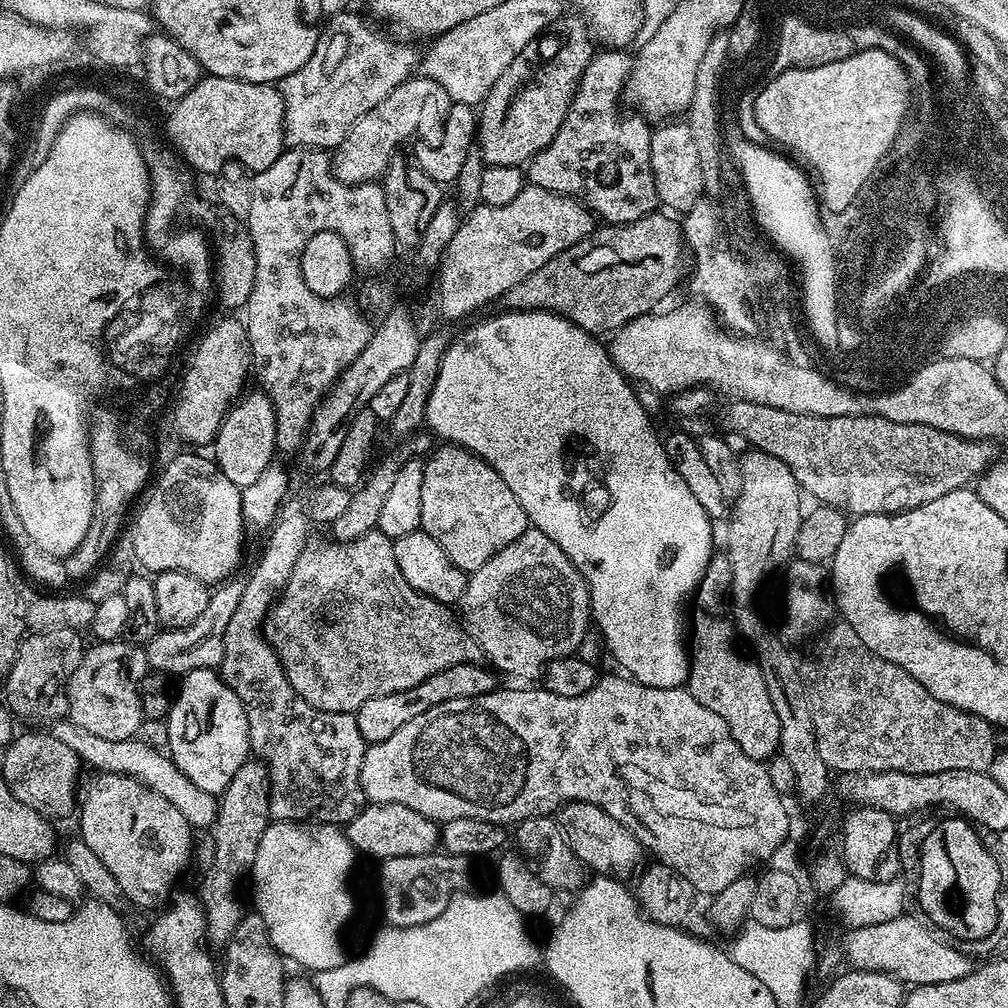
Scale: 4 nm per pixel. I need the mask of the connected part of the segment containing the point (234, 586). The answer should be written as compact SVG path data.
M229 578L219 586L211 589L212 597L202 618L185 628L170 628L157 632L153 640L148 641L146 651L148 654L148 667L160 672L185 673L195 668L219 669L224 657L224 635L230 626L230 618L242 599L244 590L243 579Z

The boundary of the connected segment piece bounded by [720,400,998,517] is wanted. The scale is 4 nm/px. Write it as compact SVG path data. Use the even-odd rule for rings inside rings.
M732 400L720 412L720 424L728 432L737 432L738 435L744 436L744 440L753 449L770 454L786 466L794 474L794 478L799 482L801 489L808 492L820 504L828 504L832 508L838 508L845 514L851 514L853 517L869 516L870 514L882 514L891 516L898 512L909 512L915 508L926 506L926 502L934 502L934 498L942 498L942 494L950 494L950 490L969 487L973 482L979 481L984 471L997 463L996 456L997 446L991 439L989 440L968 440L966 437L958 437L952 433L946 433L942 430L935 429L934 426L903 424L894 422L886 417L880 416L846 416L846 417L815 417L814 414L791 413L790 410L778 410L774 406L762 406L758 402L746 402L745 400Z

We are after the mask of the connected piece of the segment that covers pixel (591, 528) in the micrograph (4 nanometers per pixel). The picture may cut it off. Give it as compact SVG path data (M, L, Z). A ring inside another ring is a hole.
M504 310L501 316L492 316L489 320L466 329L457 340L453 339L449 343L440 363L438 378L432 391L434 416L436 412L436 426L432 432L435 437L441 436L441 441L473 452L489 466L496 468L506 486L510 486L510 490L518 498L531 527L549 534L555 533L555 528L564 528L564 540L562 539L560 549L579 570L580 577L588 583L590 616L595 627L596 624L600 627L613 658L625 668L623 671L637 684L645 684L648 688L678 688L688 679L690 663L690 656L686 651L684 599L688 596L688 600L700 587L704 572L711 562L714 553L712 547L714 520L706 514L706 510L702 510L702 506L698 506L698 500L690 494L682 478L678 478L661 437L656 437L656 432L652 429L653 417L639 402L637 389L614 363L609 349L605 345L603 348L596 340L599 339L593 333L582 330L578 325L571 324L566 318L555 316L552 312Z

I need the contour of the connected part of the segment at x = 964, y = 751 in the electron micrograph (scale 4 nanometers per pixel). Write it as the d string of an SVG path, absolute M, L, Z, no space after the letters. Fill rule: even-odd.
M836 623L813 646L812 653L798 664L800 677L804 680L804 687L808 689L808 701L818 738L818 754L822 754L822 762L826 762L829 770L836 774L905 772L921 776L954 770L982 772L991 769L992 759L998 751L997 733L993 725L934 698L928 693L926 686L906 674L906 670L874 654L874 650L870 650L870 646L866 646L866 642L858 638L858 630L854 630L854 626Z

